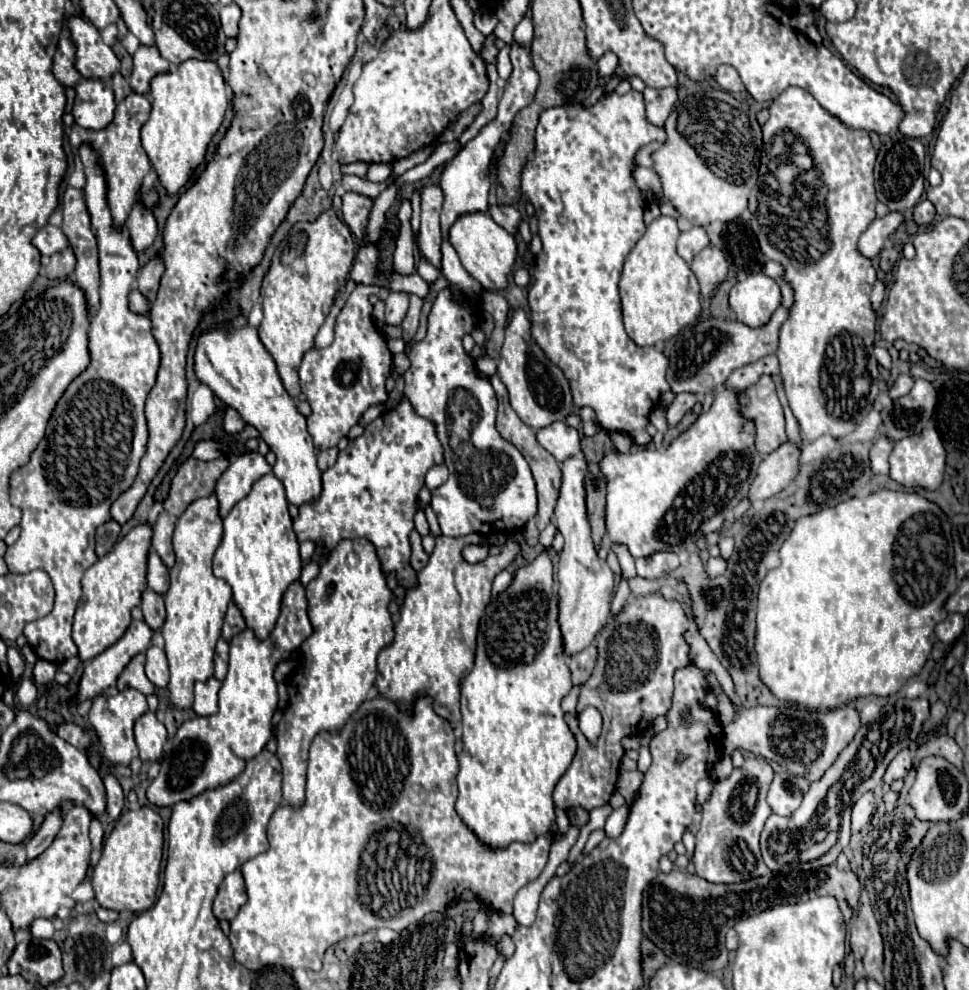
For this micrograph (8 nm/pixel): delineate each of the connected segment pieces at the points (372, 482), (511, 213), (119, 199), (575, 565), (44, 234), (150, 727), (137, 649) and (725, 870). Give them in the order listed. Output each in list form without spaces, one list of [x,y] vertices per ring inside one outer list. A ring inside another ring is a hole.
[[[402,397],[402,401],[394,409],[384,411],[378,419],[368,423],[364,427],[364,433],[358,439],[350,441],[348,447],[338,453],[336,465],[322,473],[322,493],[312,503],[300,505],[298,517],[292,521],[298,541],[300,543],[312,541],[320,545],[324,555],[328,557],[342,539],[364,537],[370,543],[374,543],[384,573],[394,571],[398,585],[402,585],[404,589],[416,587],[416,571],[410,567],[408,537],[410,531],[414,529],[414,515],[418,511],[416,501],[424,485],[424,475],[432,465],[440,463],[444,463],[444,455],[442,455],[442,443],[436,435],[436,425],[430,419],[420,417],[414,411],[412,403],[406,397]]]
[[[494,205],[494,207],[490,207],[490,215],[492,215],[492,219],[498,223],[498,225],[502,225],[510,235],[516,235],[516,231],[518,231],[518,225],[520,225],[520,221],[522,221],[522,215],[518,213],[518,209],[516,207],[512,207],[512,205]]]
[[[130,93],[122,103],[118,103],[116,109],[118,109],[118,115],[114,115],[112,123],[102,131],[82,129],[82,127],[74,125],[72,133],[70,133],[70,143],[74,147],[90,145],[96,151],[98,165],[102,167],[104,177],[106,177],[106,203],[110,207],[112,221],[114,221],[116,229],[122,229],[132,205],[136,203],[136,195],[142,185],[142,179],[150,171],[150,159],[140,143],[140,127],[146,123],[152,107],[150,107],[150,101],[146,95]]]
[[[582,455],[562,463],[562,487],[554,511],[556,527],[564,535],[564,547],[558,563],[558,625],[566,657],[572,657],[594,643],[594,637],[610,617],[610,595],[614,589],[614,573],[610,571],[608,563],[596,555],[590,537],[584,491],[586,473],[588,465]]]
[[[46,225],[42,227],[36,237],[32,239],[32,243],[38,247],[38,251],[42,255],[54,255],[58,251],[64,251],[68,247],[68,239],[66,235],[60,231],[60,227],[52,227],[52,225]]]
[[[146,711],[134,723],[134,737],[140,749],[142,761],[160,759],[164,743],[166,743],[166,727],[156,719],[154,713]]]
[[[132,621],[128,631],[112,647],[84,663],[84,675],[78,687],[78,697],[74,703],[92,699],[104,689],[116,685],[118,675],[138,653],[144,653],[150,647],[150,639],[156,631],[146,625],[146,621]]]
[[[746,757],[744,765],[736,767],[730,777],[714,783],[710,799],[702,805],[702,821],[696,833],[694,865],[702,879],[710,883],[740,883],[770,873],[768,867],[764,867],[758,839],[766,819],[772,813],[766,803],[766,793],[772,779],[774,769],[768,761],[762,757]]]

